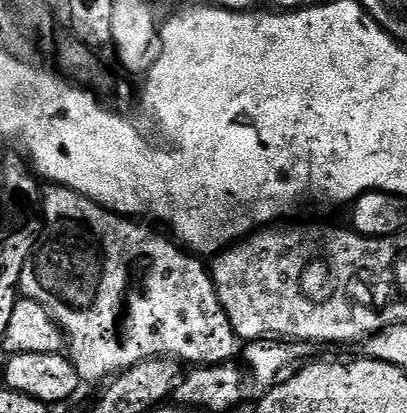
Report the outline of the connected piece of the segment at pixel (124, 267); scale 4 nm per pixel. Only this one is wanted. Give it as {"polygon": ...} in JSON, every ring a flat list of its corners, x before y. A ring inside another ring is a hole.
{"polygon":[[87,200,79,203,80,209,85,212,85,222,88,222,88,261,70,260,70,254,62,254,62,262,54,264,54,272,38,272,38,275,26,274,20,277,20,290,23,297,34,300,38,304,42,304,42,308,46,308,46,312,50,312,50,316,60,326,66,339,66,350,70,355,72,362,76,366,76,370,80,373,81,379,85,383,100,382,111,380,118,374,134,368,139,362,145,362,151,358,171,358,177,363,192,362,193,367,197,366,220,366,223,362,230,362,239,359,242,354,242,340,234,332,234,328,230,324,228,314,222,308,222,304,218,300,218,292,216,286,212,282,212,275,209,267,204,266,199,257,193,256,191,253,185,252,171,237,163,238,160,234,155,234,148,227,148,224,141,224,139,221,133,220,127,216,121,216,112,213,111,210,105,210,99,206,97,202]]}

